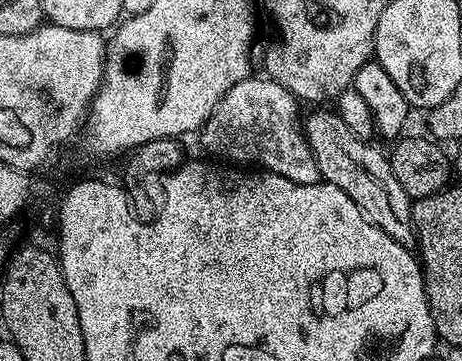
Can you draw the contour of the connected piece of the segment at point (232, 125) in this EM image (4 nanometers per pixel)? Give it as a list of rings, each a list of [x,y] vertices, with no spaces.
[[[249,78],[238,82],[218,102],[218,106],[210,114],[203,128],[199,129],[200,144],[212,156],[221,156],[224,160],[233,160],[236,166],[259,166],[265,172],[282,174],[282,178],[290,178],[290,182],[299,184],[321,183],[318,162],[314,162],[314,154],[304,137],[301,105],[296,97],[290,94],[276,80]]]

